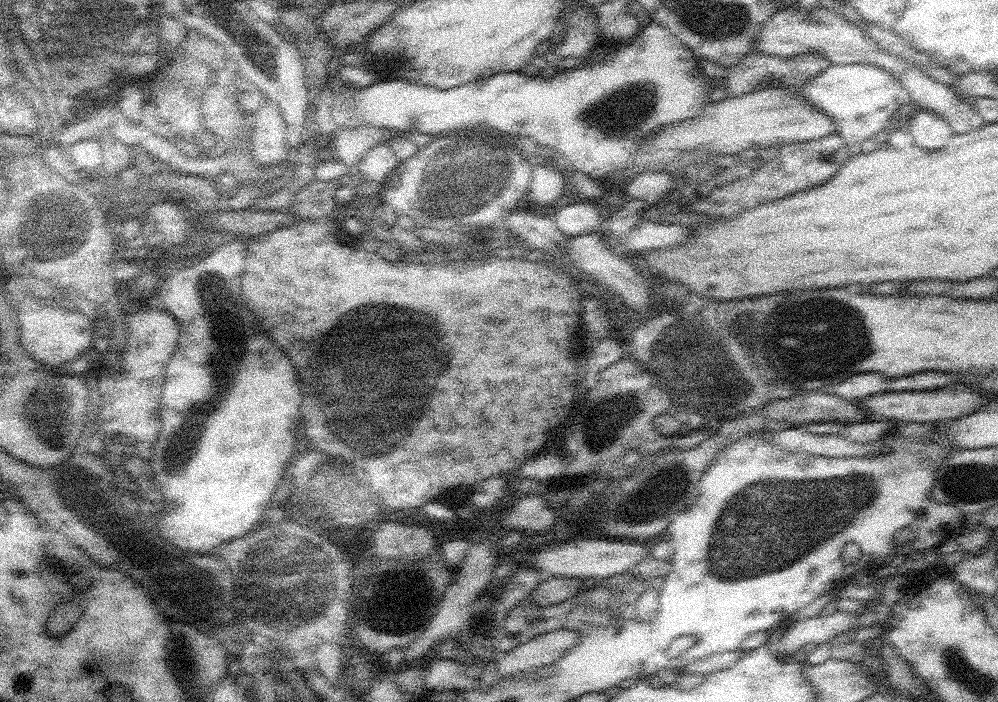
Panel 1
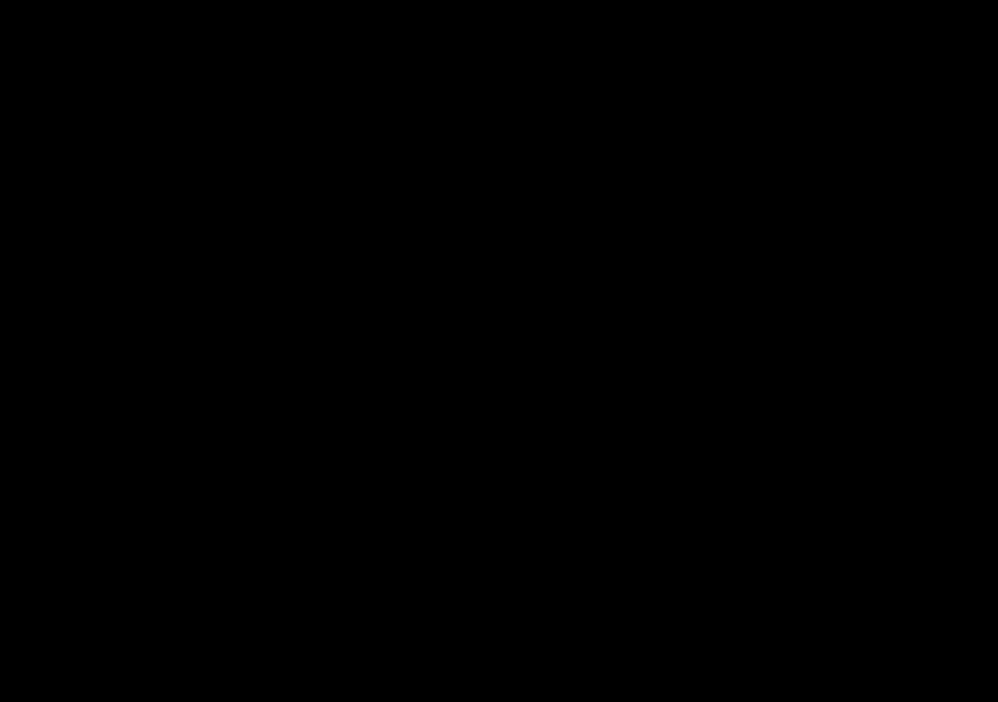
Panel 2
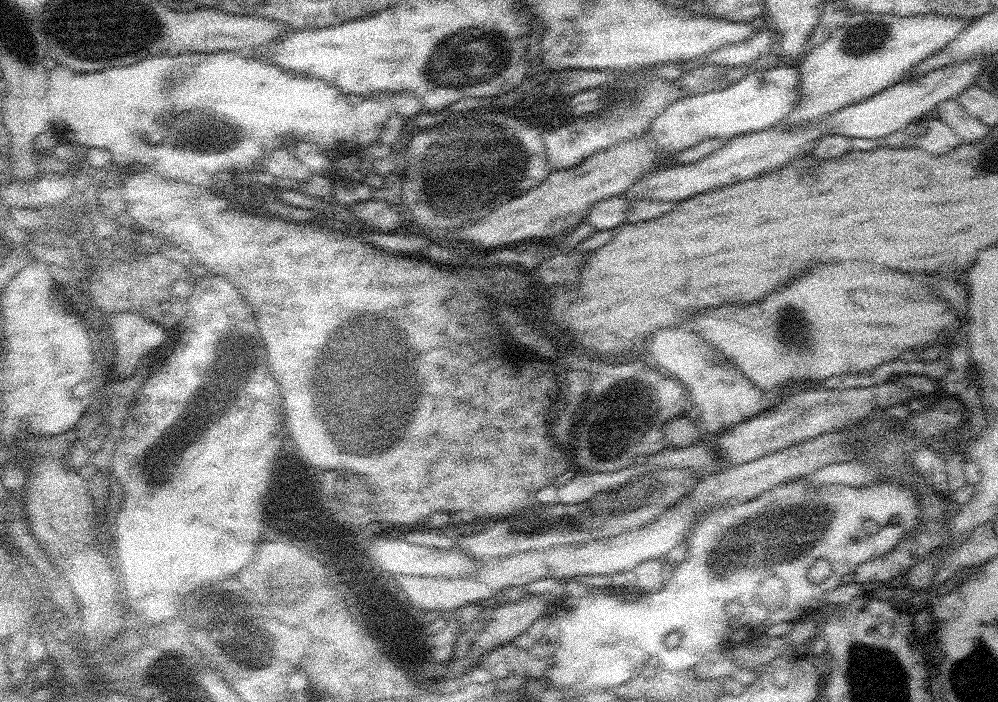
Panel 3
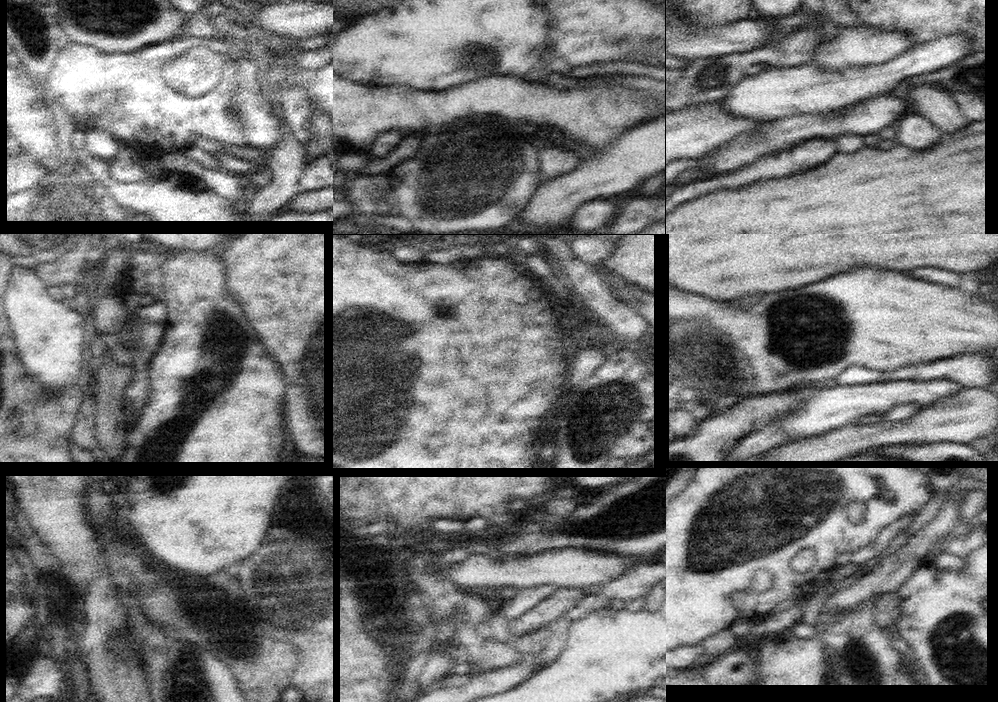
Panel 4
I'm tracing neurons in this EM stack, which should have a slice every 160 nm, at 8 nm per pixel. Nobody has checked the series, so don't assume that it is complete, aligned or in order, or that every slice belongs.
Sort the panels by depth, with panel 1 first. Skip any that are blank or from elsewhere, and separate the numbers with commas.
1, 4, 3

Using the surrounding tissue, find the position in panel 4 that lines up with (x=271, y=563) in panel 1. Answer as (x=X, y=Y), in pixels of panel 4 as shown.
(x=277, y=570)

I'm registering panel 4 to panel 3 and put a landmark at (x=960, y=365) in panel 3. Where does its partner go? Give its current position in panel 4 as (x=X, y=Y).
(x=963, y=358)

